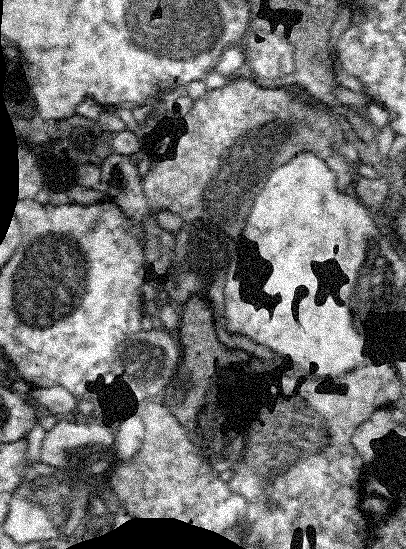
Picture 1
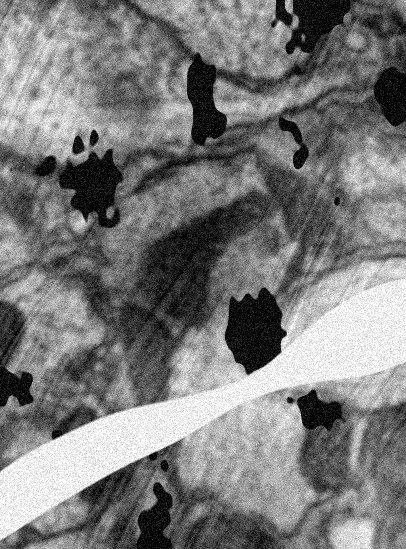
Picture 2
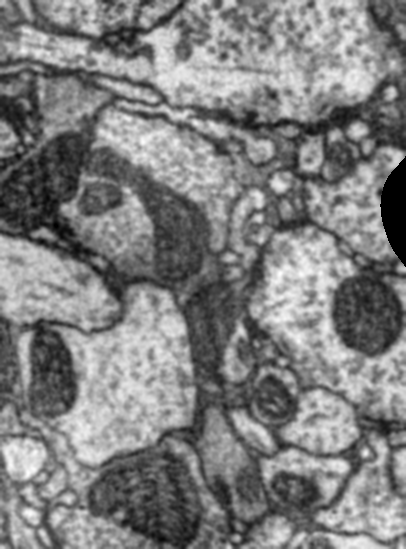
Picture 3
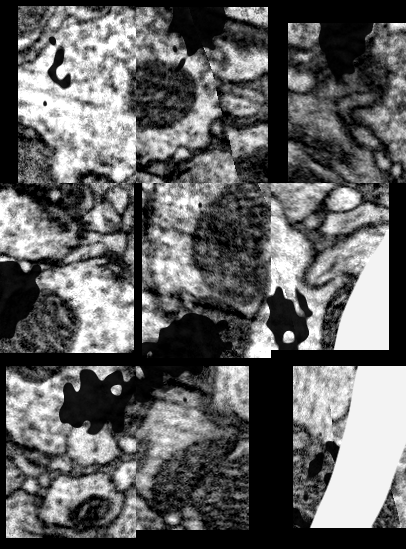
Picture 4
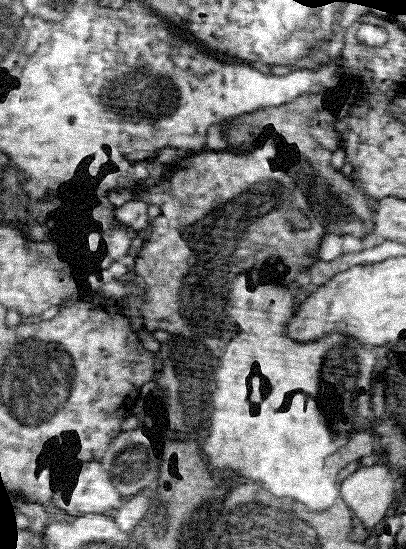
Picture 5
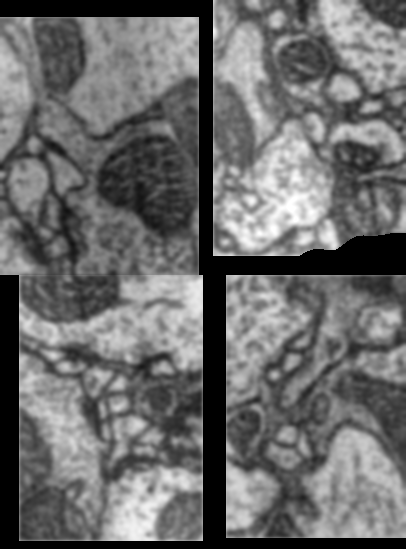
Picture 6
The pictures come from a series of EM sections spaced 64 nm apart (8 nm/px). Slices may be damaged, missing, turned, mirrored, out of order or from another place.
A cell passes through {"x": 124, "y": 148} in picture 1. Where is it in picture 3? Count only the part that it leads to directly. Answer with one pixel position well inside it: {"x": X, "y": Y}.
{"x": 279, "y": 184}

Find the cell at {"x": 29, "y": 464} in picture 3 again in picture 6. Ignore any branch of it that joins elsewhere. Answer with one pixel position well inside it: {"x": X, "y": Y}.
{"x": 28, "y": 182}

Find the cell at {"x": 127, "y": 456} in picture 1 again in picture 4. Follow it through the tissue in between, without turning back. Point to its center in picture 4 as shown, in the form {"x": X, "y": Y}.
{"x": 126, "y": 475}

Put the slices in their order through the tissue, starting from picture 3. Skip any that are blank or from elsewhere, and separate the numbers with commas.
3, 2, 5, 4, 6, 1

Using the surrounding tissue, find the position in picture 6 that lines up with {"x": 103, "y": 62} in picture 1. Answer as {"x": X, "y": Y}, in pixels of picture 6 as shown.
{"x": 139, "y": 324}

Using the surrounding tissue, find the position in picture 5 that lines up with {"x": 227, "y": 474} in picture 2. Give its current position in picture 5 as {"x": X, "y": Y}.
{"x": 259, "y": 460}

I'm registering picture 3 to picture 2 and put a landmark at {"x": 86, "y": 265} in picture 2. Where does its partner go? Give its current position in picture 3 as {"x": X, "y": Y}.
{"x": 271, "y": 233}

